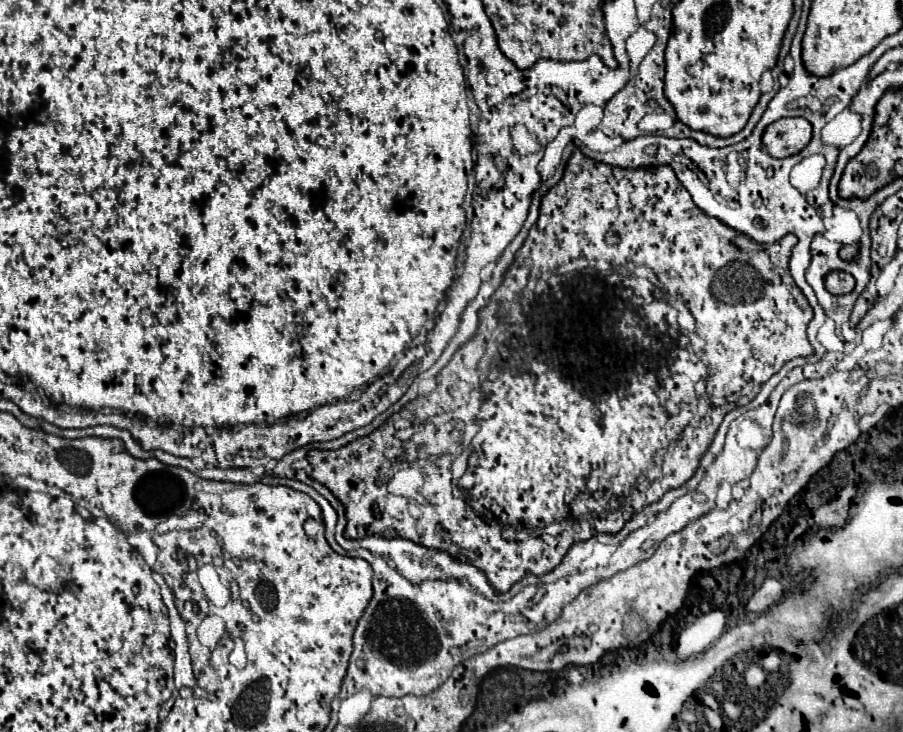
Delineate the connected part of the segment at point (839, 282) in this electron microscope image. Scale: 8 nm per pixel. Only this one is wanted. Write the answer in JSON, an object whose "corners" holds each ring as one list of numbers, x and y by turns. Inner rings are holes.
{"corners":[[828,274,826,276,826,290,830,294,850,294,856,286,856,280,852,280,852,274]]}

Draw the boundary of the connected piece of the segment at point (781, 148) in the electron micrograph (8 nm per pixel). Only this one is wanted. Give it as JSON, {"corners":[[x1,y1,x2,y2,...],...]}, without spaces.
{"corners":[[780,118,766,126,762,134,762,142,774,158,786,158,802,152,808,138,812,138,812,126,806,118]]}

